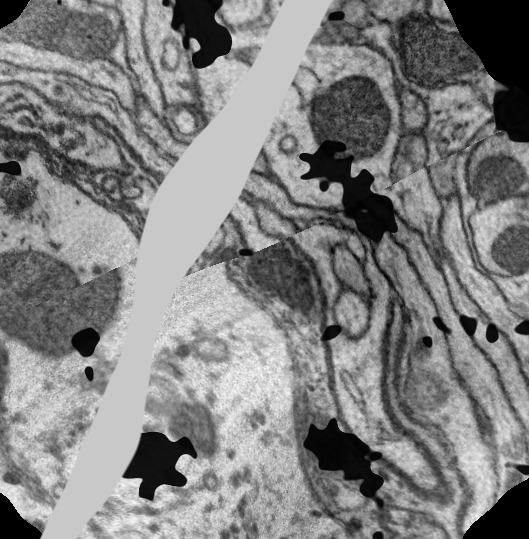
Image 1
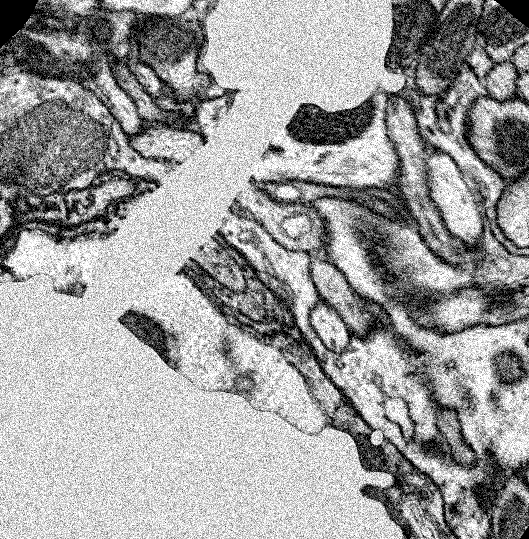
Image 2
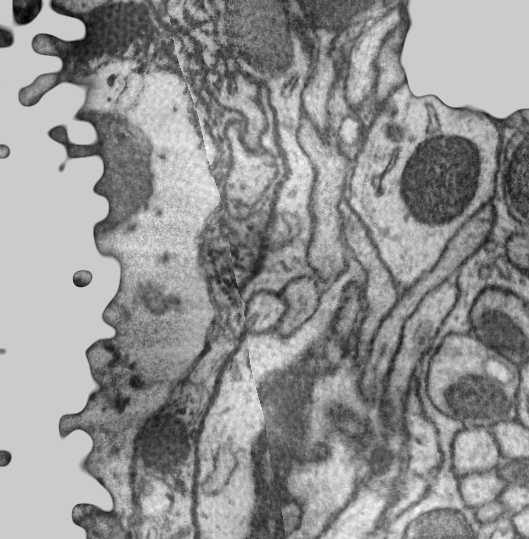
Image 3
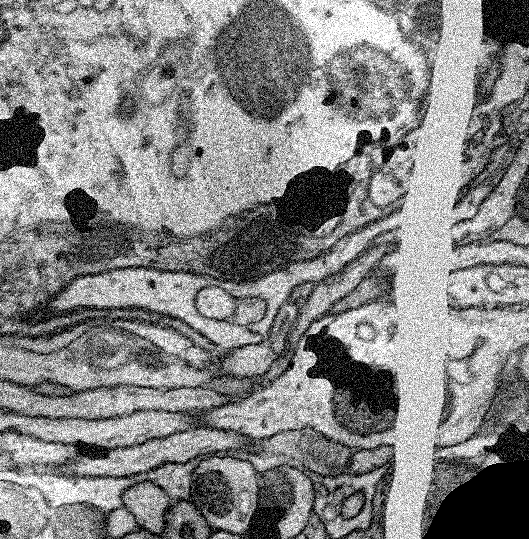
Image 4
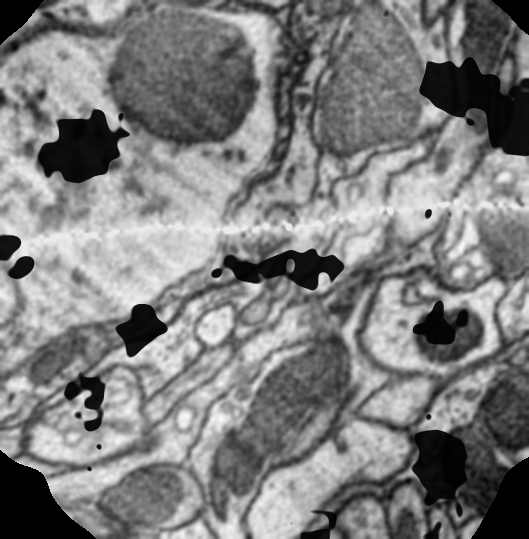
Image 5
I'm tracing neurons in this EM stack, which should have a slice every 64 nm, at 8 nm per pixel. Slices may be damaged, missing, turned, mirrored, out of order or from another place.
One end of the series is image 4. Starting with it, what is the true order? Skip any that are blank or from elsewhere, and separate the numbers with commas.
4, 1, 3, 2, 5

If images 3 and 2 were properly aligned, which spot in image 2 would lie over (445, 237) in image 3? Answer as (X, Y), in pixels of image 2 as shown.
(381, 135)

